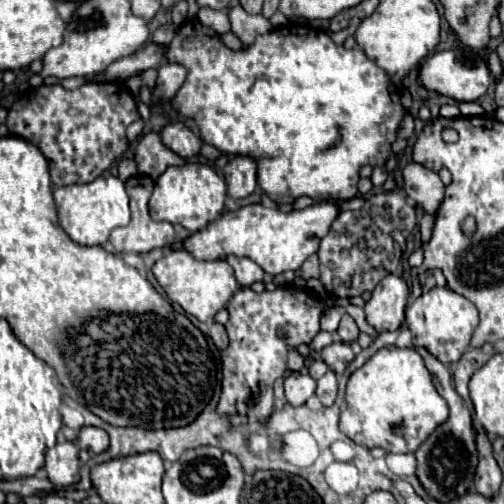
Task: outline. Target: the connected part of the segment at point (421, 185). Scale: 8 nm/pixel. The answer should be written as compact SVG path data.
M408 162L402 170L404 176L404 190L406 194L416 200L428 214L436 214L442 198L444 198L444 184L436 172L424 168L422 164Z

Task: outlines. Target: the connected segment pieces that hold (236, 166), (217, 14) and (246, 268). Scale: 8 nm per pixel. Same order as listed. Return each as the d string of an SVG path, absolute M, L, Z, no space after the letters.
M236 156L224 166L224 178L230 198L246 198L256 190L256 162L248 156Z
M204 6L204 8L200 8L200 12L198 12L198 20L200 20L204 26L216 30L218 34L226 34L226 32L230 30L228 14L226 14L224 10L214 10L214 8Z
M230 254L230 256L226 256L226 262L234 268L236 280L240 286L248 288L254 282L262 282L262 278L264 278L264 270L256 262L252 262L250 258L238 258L238 256Z

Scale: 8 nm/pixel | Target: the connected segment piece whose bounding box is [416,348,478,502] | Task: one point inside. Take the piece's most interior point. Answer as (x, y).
(447, 459)

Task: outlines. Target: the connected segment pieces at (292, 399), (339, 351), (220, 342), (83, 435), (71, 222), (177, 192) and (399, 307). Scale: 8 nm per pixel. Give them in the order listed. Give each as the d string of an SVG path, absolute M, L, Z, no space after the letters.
M292 372L284 382L284 390L286 390L286 400L292 406L302 406L314 394L316 380L306 372Z
M336 340L322 350L322 360L330 366L330 370L334 370L336 374L342 374L344 368L354 360L352 346L348 342Z
M218 322L210 324L208 336L212 338L212 342L214 342L214 346L216 346L218 350L224 350L224 348L228 346L228 334L226 334L226 330L224 330L222 324L218 324Z
M84 426L80 432L78 432L78 440L76 444L84 450L88 450L90 454L100 454L108 448L108 434L100 428L94 428L94 426Z
M112 174L98 176L88 184L60 186L54 190L54 200L58 204L58 216L62 228L76 244L82 246L100 246L108 240L114 228L126 226L130 222L128 194L124 190L124 182Z
M206 164L170 166L158 180L150 198L150 216L170 224L182 224L188 232L198 232L220 216L226 200L224 180Z
M388 274L372 290L372 298L366 302L364 312L370 326L378 332L398 330L404 320L404 306L408 300L408 284L404 278Z

